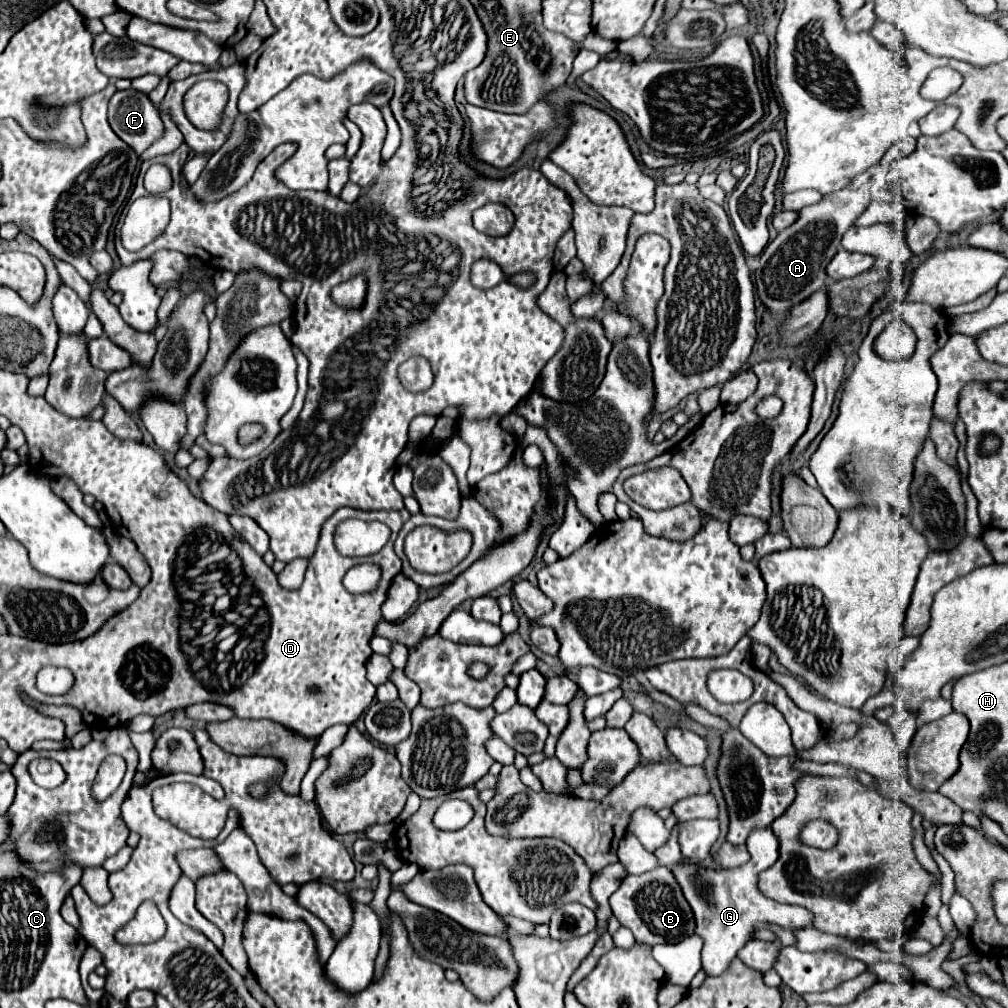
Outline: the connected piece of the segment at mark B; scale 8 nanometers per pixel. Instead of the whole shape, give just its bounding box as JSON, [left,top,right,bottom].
[609,867,695,945]

